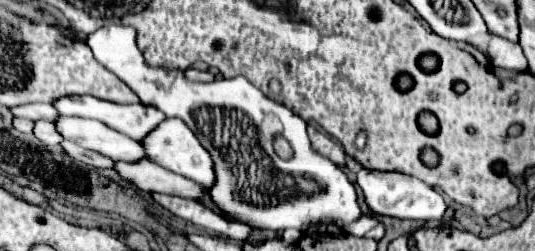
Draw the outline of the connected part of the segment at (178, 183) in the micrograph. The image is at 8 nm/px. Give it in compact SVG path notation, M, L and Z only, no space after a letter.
M139 160L137 164L125 164L125 162L115 162L115 172L119 172L119 176L133 184L135 188L143 190L143 192L165 192L165 194L177 194L177 196L185 196L185 198L193 198L197 200L203 194L203 186L173 174L149 160Z

